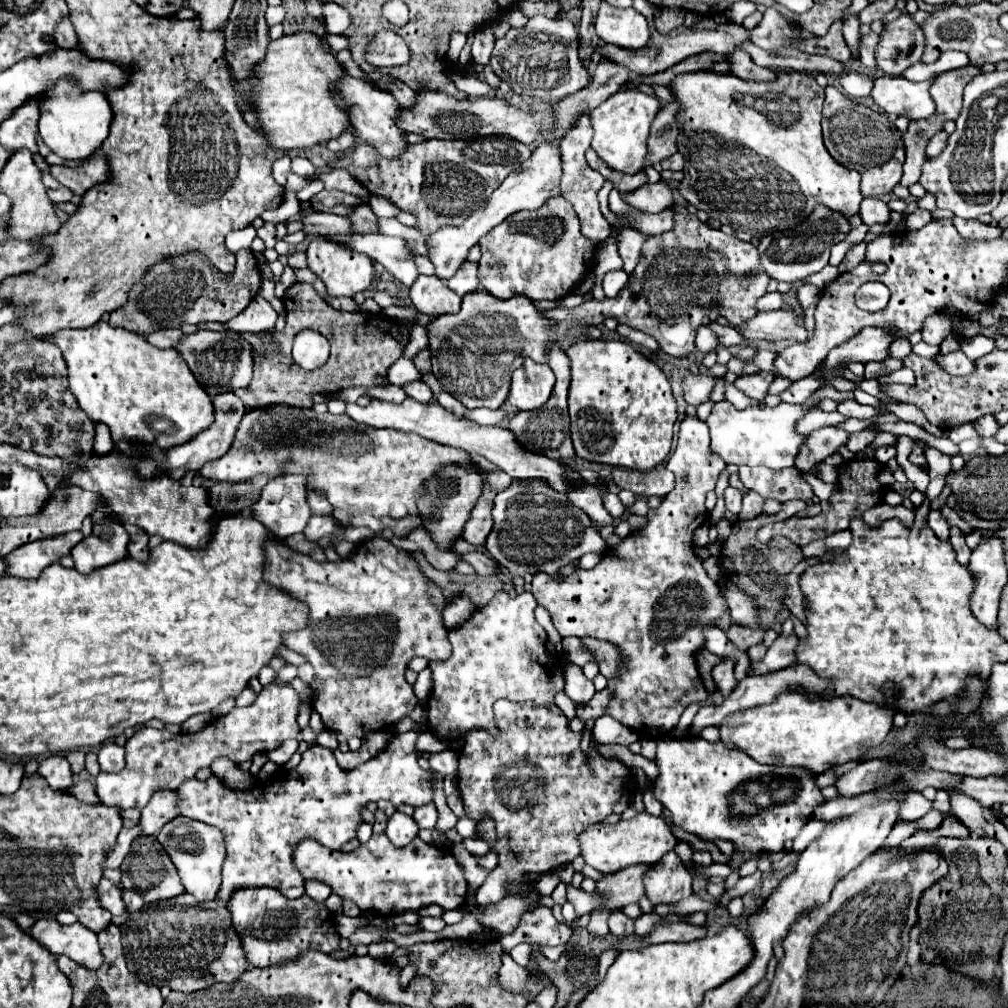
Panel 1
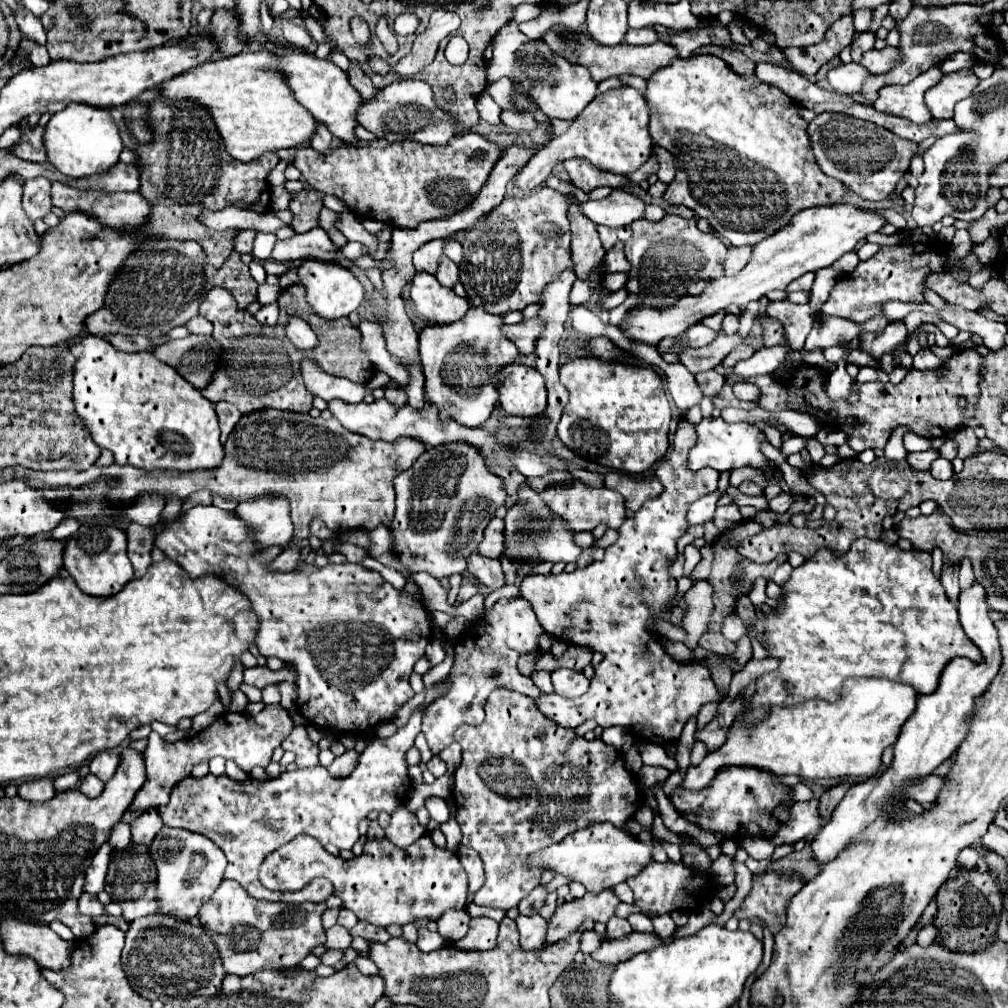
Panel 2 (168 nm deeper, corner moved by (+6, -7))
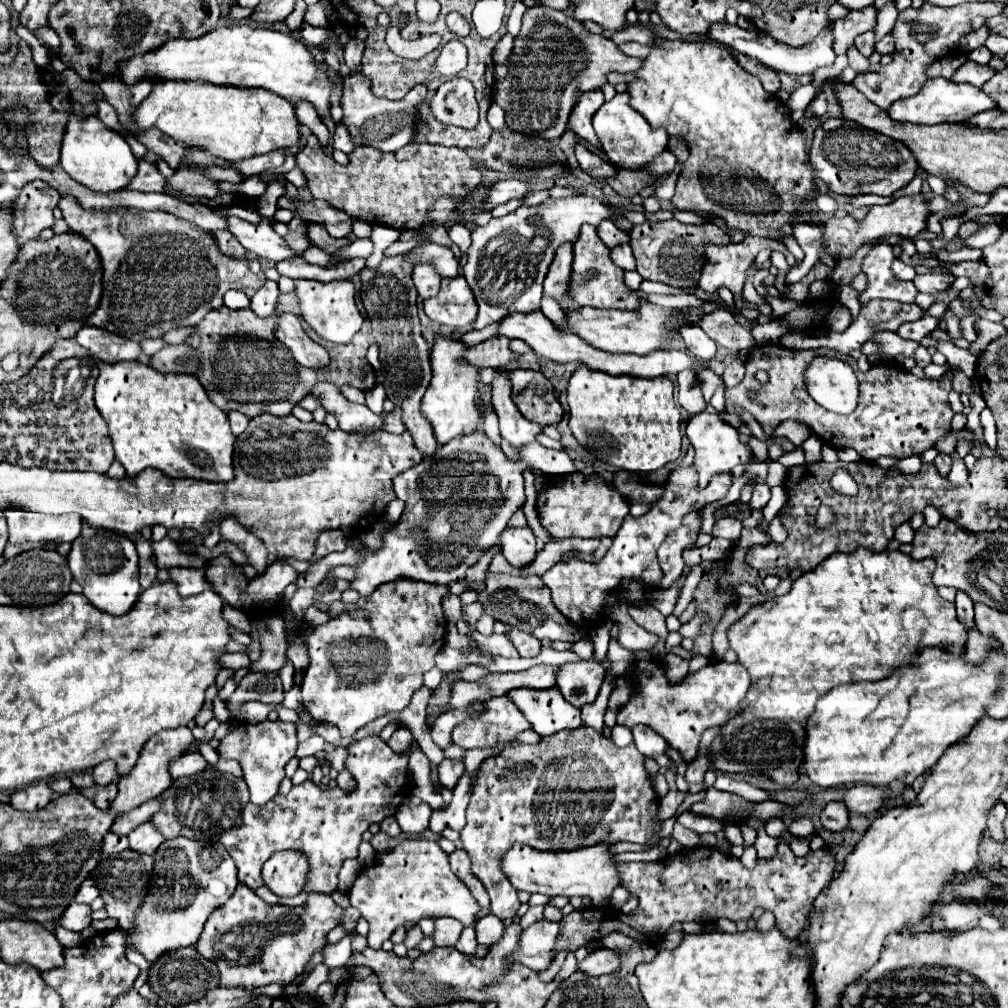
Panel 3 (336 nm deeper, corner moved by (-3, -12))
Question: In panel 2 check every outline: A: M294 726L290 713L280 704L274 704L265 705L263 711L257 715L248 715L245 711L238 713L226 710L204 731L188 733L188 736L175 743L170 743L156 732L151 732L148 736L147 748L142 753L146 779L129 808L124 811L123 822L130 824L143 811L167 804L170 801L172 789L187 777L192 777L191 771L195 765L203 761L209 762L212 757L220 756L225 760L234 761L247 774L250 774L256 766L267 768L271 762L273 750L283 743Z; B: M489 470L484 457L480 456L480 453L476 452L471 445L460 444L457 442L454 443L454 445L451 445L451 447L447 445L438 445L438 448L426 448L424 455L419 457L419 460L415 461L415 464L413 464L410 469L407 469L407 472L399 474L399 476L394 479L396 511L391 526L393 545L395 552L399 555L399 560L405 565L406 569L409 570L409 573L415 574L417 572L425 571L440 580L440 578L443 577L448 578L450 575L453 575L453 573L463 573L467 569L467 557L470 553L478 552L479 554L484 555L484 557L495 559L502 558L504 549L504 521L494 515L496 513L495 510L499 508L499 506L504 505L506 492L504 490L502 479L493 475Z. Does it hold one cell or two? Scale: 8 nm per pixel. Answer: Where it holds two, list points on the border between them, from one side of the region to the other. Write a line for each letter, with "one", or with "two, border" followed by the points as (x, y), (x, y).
A: one
B: two, border (493, 515), (482, 530), (476, 551)

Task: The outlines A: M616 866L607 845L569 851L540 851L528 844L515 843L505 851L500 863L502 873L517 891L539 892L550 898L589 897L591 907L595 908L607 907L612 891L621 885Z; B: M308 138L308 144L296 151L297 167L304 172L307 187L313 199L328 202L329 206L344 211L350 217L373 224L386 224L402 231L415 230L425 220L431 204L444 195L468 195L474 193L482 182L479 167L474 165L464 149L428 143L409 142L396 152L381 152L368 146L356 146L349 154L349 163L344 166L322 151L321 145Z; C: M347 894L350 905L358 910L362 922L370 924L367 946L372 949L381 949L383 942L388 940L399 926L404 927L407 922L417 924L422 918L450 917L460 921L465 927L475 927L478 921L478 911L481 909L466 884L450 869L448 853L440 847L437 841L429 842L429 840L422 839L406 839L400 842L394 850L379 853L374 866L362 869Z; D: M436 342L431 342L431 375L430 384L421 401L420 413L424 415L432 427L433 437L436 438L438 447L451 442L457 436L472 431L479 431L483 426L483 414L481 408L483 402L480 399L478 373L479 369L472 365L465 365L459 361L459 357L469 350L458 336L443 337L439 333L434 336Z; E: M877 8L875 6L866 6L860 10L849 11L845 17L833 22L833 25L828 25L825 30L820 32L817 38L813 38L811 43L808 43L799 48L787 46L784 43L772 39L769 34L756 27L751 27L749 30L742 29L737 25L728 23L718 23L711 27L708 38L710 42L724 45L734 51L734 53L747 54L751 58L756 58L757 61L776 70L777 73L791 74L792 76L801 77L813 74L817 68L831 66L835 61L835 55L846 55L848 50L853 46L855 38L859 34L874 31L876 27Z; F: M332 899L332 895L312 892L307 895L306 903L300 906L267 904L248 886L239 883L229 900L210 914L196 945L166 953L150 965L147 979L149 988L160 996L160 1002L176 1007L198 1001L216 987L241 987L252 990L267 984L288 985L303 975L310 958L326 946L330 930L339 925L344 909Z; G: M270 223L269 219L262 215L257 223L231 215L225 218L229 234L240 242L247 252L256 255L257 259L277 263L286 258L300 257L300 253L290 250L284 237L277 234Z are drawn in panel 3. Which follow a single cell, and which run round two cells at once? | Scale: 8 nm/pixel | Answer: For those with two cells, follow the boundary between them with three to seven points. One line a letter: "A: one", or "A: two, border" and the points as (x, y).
A: one
B: one
C: one
D: one
E: two, border (833, 25), (832, 36), (834, 41), (832, 46), (835, 54)
F: two, border (192, 947), (216, 966), (217, 986)
G: one

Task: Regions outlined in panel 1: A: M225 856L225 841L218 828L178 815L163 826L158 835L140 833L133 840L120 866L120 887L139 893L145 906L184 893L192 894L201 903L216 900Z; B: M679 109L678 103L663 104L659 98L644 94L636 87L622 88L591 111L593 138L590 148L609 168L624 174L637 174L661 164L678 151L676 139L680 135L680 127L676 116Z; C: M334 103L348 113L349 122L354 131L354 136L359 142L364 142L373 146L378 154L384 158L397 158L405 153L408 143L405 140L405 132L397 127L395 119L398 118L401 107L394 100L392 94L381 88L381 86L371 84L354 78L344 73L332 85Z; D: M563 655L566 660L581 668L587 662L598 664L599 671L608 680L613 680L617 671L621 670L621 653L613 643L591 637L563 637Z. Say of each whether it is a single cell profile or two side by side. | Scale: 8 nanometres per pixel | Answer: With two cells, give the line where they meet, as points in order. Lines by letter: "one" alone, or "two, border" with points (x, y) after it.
A: two, border (156, 835), (157, 841), (163, 847), (174, 866), (186, 892)
B: two, border (663, 104), (649, 126), (647, 152), (644, 155), (642, 169)
C: one
D: two, border (581, 639), (580, 643), (596, 659), (596, 662)

